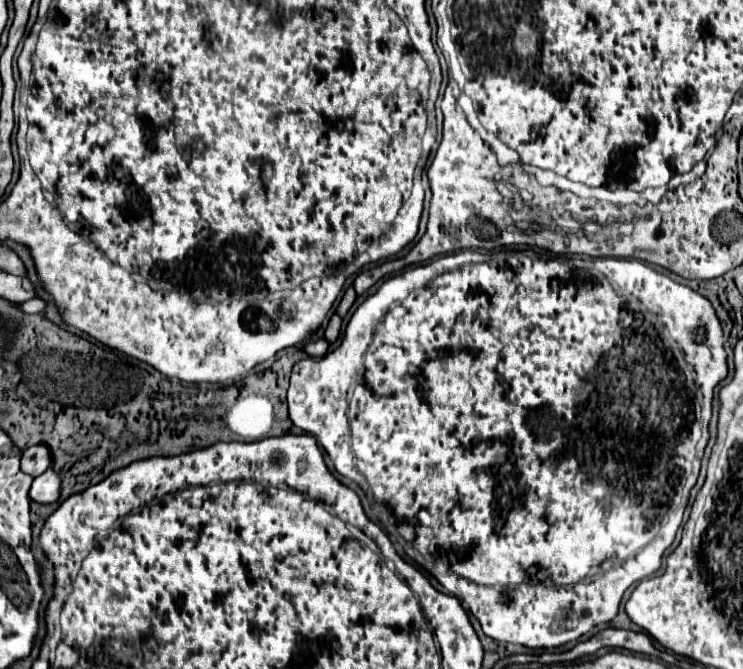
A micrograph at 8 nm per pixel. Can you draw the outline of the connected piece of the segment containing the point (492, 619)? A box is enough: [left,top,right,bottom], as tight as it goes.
[287,251,727,649]

